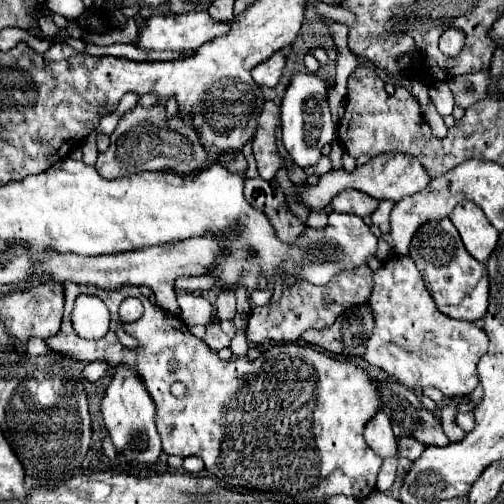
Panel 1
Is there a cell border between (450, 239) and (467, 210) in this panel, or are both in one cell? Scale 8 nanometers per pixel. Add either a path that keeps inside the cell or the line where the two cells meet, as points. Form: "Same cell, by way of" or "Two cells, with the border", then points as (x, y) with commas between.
Two cells, with the border (449, 218), (460, 233), (460, 238), (466, 250), (478, 262), (486, 263)

